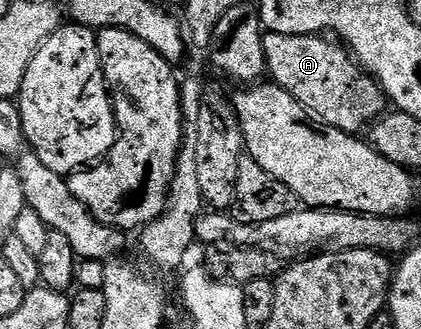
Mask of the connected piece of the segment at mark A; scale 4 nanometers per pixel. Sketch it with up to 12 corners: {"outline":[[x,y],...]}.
{"outline":[[264,35],[271,82],[323,126],[360,133],[380,84],[324,35]]}

